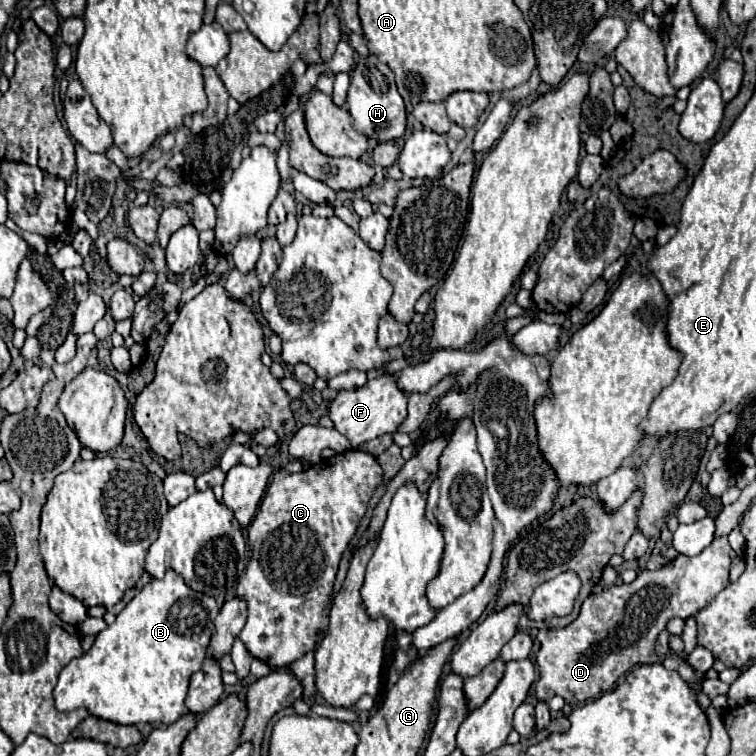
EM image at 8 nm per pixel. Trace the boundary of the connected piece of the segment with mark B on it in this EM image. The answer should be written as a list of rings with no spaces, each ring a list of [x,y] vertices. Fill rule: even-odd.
[[[173,569],[165,571],[163,579],[151,579],[117,615],[113,625],[107,625],[97,637],[93,647],[79,659],[73,659],[61,669],[57,687],[53,691],[55,707],[59,711],[71,711],[77,707],[87,707],[95,717],[119,723],[119,725],[171,725],[187,713],[183,705],[189,677],[201,669],[207,657],[207,645],[213,633],[213,621],[219,615],[219,605],[213,597],[193,591],[185,585],[183,577]]]

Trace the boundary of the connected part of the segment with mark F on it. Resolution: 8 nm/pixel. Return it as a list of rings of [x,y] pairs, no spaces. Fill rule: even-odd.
[[[387,373],[369,379],[365,387],[359,387],[355,391],[339,391],[329,407],[329,419],[333,421],[333,427],[351,443],[351,447],[373,441],[383,433],[393,433],[405,417],[407,417],[407,397],[403,391],[397,389],[395,379]]]

